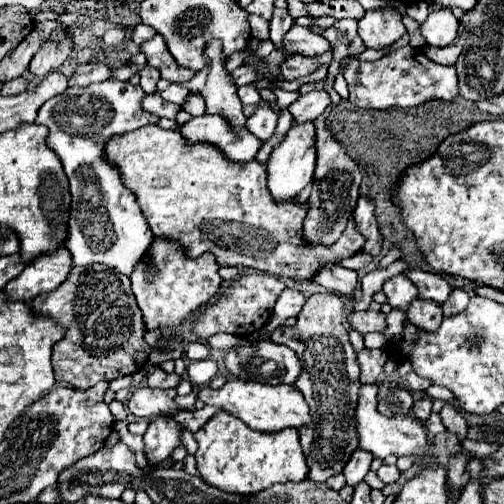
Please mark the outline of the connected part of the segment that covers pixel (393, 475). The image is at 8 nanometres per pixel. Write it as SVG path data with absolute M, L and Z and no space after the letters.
M382 464L380 468L378 468L378 478L382 480L382 482L386 482L386 484L390 484L390 482L396 482L398 480L398 476L400 476L400 472L398 472L398 468L396 466L386 466L386 464Z

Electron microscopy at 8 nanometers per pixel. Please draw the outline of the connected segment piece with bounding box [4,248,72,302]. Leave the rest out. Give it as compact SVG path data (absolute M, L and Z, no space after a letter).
M68 248L42 254L34 258L30 264L26 264L26 268L6 284L4 294L8 296L8 300L14 302L32 302L32 298L36 298L38 294L58 288L66 280L70 268L72 256Z

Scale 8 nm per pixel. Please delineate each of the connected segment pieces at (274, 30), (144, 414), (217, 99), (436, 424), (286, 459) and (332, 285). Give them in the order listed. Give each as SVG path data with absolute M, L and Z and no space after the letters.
M274 8L274 16L270 20L270 40L274 42L276 48L282 46L282 40L284 40L284 34L290 30L290 26L294 24L294 18L288 16L286 10L280 10L280 8Z
M144 386L144 388L138 388L130 394L126 406L128 406L130 414L134 414L138 418L154 418L160 414L174 416L176 412L184 410L174 402L174 398L176 398L174 388L158 390L158 388Z
M210 40L204 46L204 56L208 64L194 74L190 82L184 86L190 92L198 92L206 102L208 114L224 116L234 128L246 126L246 116L242 114L242 102L236 94L236 84L232 74L226 70L226 56L222 52L222 44L218 40Z
M436 412L430 414L430 418L424 422L424 426L426 426L426 430L428 430L430 434L446 432L446 428L444 428L444 424L442 424L442 420L440 420L440 414L436 414Z
M220 410L194 434L194 438L198 442L196 466L200 476L208 484L232 494L256 494L276 482L300 482L308 474L296 428L264 434Z
M338 264L326 266L316 278L314 278L320 286L324 286L328 292L332 294L340 294L344 298L352 298L356 284L358 284L358 276L354 270L346 270Z

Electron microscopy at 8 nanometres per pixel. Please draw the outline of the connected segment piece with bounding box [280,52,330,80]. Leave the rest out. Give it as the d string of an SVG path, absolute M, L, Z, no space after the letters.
M328 52L322 54L322 56L318 56L318 58L288 56L288 58L282 62L280 70L282 70L282 76L284 76L286 80L294 80L294 78L298 78L298 76L306 76L306 74L314 72L320 64L328 64L328 62L330 62L330 54L328 54Z

